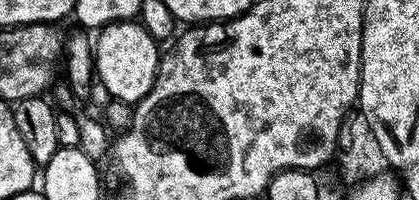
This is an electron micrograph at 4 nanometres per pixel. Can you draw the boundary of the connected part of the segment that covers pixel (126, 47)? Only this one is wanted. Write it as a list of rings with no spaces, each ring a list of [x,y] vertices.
[[[119,20],[104,23],[99,28],[99,37],[93,40],[93,59],[98,83],[103,83],[107,96],[112,100],[124,100],[132,106],[139,103],[155,81],[161,59],[160,45],[143,29],[142,23],[132,20]]]

